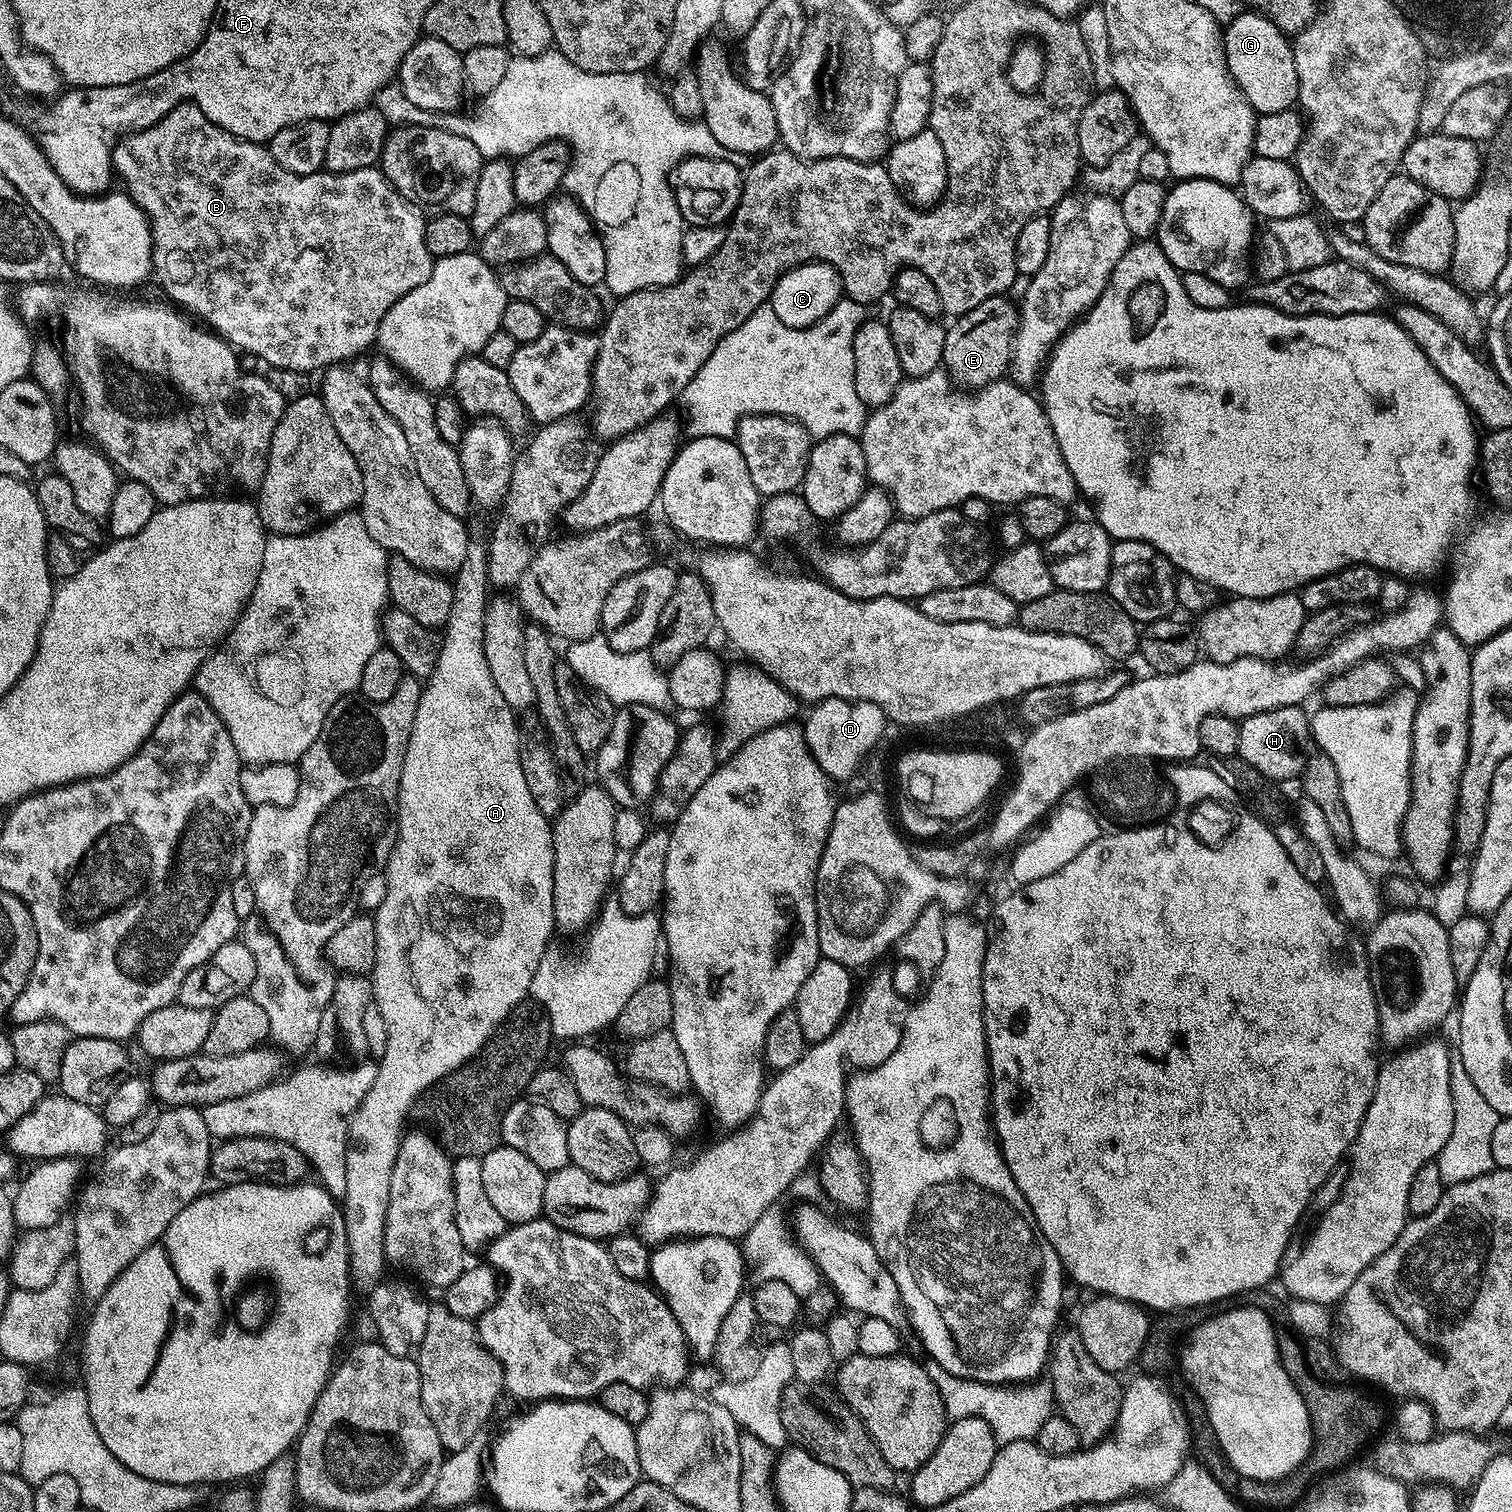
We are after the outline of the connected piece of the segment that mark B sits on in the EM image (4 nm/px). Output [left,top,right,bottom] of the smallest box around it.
[112,102,434,374]

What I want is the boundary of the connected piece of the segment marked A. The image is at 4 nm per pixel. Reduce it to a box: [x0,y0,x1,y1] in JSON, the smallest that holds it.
[342,542,556,1294]

